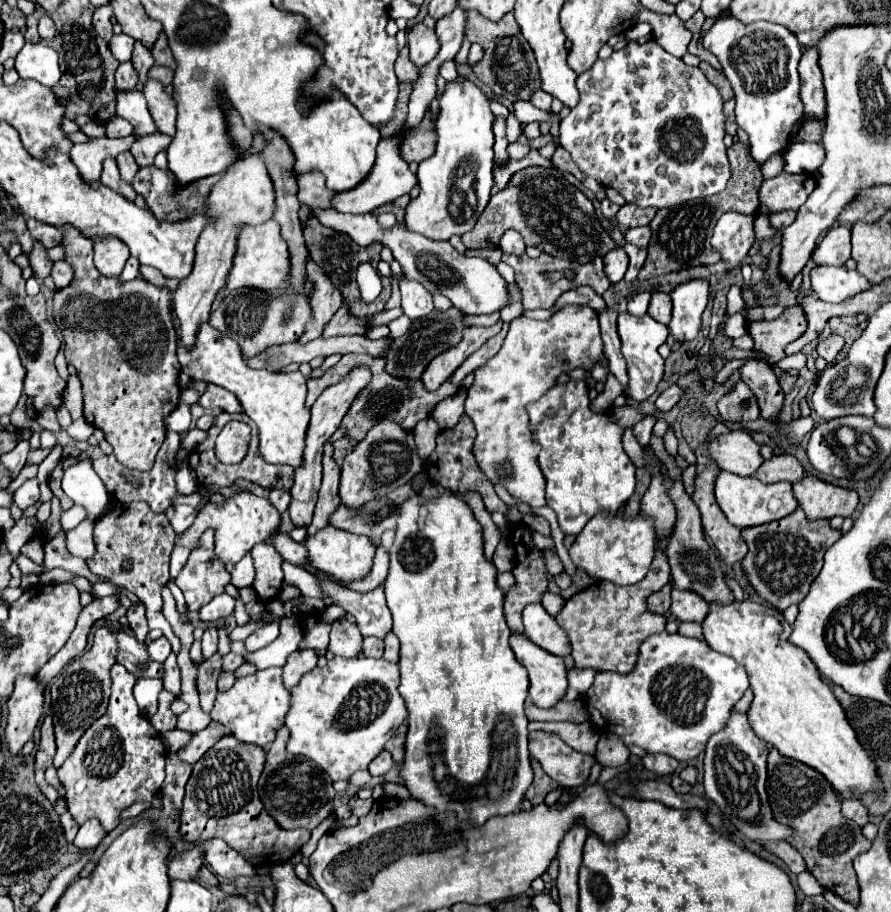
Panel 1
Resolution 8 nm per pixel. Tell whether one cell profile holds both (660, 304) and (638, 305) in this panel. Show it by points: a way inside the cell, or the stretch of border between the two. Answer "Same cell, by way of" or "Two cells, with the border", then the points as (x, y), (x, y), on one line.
Two cells, with the border (647, 313), (648, 306), (650, 305), (652, 291)

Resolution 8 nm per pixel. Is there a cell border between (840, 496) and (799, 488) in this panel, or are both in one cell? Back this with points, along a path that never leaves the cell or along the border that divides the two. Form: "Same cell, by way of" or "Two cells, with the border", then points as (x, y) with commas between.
Same cell, by way of (825, 504), (807, 493)

